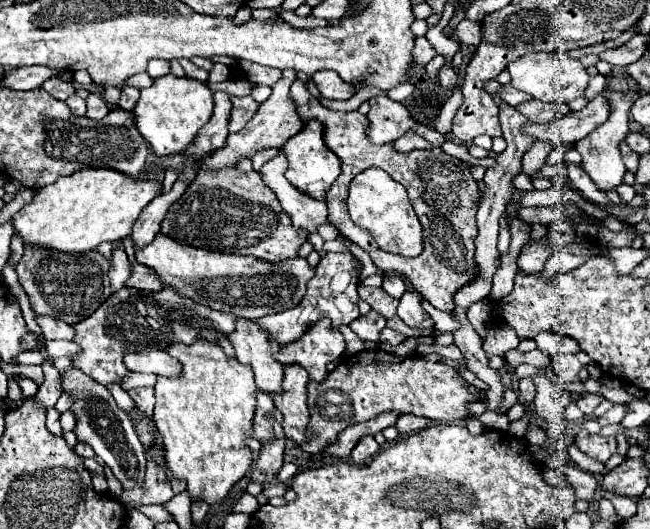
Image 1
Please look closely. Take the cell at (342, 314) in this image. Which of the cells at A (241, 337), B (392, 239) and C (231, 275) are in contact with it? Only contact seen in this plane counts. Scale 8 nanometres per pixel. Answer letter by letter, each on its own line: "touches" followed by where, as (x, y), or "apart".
A: touches (261, 326)
B: apart
C: touches (294, 306)

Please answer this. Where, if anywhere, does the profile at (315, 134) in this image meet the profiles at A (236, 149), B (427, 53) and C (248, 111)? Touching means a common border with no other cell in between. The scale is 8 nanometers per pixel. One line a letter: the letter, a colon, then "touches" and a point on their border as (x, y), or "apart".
A: touches (293, 134)
B: apart
C: apart

